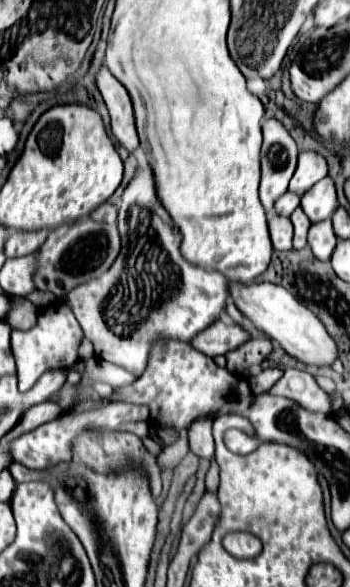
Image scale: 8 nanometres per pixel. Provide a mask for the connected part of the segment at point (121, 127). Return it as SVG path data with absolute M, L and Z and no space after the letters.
M103 66L97 74L97 86L101 90L101 96L107 104L109 116L111 116L111 132L119 140L123 148L129 152L135 152L139 148L139 138L135 132L135 118L131 108L131 98L127 90L109 74L109 70Z

